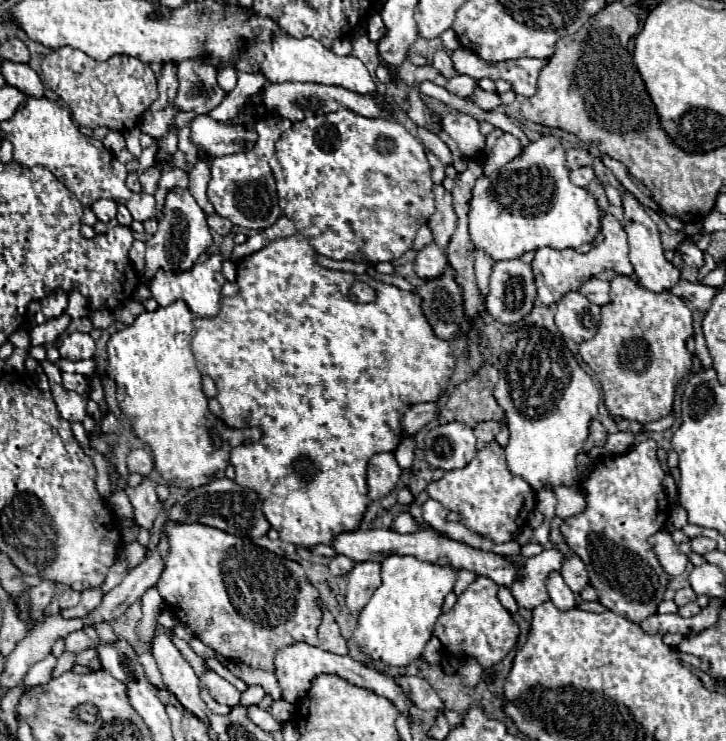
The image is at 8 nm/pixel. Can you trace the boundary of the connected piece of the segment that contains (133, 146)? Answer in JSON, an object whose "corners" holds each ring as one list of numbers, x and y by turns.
{"corners":[[134,127,134,129,128,129,128,131,124,131,124,139,126,139,126,149,138,159,140,157,140,153,142,153,142,147,140,147,140,129,138,127]]}

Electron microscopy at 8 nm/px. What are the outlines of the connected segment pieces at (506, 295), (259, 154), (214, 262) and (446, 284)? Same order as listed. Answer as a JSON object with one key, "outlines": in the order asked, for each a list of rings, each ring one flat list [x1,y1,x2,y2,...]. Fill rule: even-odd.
{"outlines":[[[496,261,490,275,486,311,500,323,516,323,532,311,536,299,534,273,530,263]],[[266,113,250,125,250,129,258,135,258,139,252,143,248,151,224,157,206,157,206,161,210,163,208,201,214,205,218,215,230,219,238,227,256,231,276,223,276,219,282,215,282,209,278,205,276,181,268,165,268,159,274,155,276,139,280,139,282,131,286,131,290,125,292,125,290,119,284,119,276,113]],[[216,253,216,255,210,255,206,261,194,263,192,269,188,269,188,271,158,269,156,275,150,279,150,285,148,285,152,291,152,297,162,307,170,305,176,299,182,299,182,301,186,301,186,305,194,317,214,317,220,311,220,297,222,297,220,289,226,281,222,275,222,263,224,263,224,255]],[[448,267,446,275,426,281,416,289,422,297,422,309,440,339,452,339,464,323,462,289,454,281,454,271]]]}

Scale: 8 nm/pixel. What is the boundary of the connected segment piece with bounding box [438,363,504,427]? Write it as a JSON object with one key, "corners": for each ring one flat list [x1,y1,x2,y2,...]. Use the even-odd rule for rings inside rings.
{"corners":[[484,363,464,385,454,387,448,395,444,409,438,415,440,423,462,421,476,427,482,421,504,421,504,411,496,403,492,389,498,381,498,369,492,363]]}

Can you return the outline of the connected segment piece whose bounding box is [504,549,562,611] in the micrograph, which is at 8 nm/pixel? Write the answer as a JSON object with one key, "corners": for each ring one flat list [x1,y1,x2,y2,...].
{"corners":[[556,549,542,551,534,557,524,555,506,555,506,561,510,561,518,569,518,579,510,585,510,591,522,609,534,609,540,603,548,601,546,593,546,575,550,571,560,571,562,555]]}

